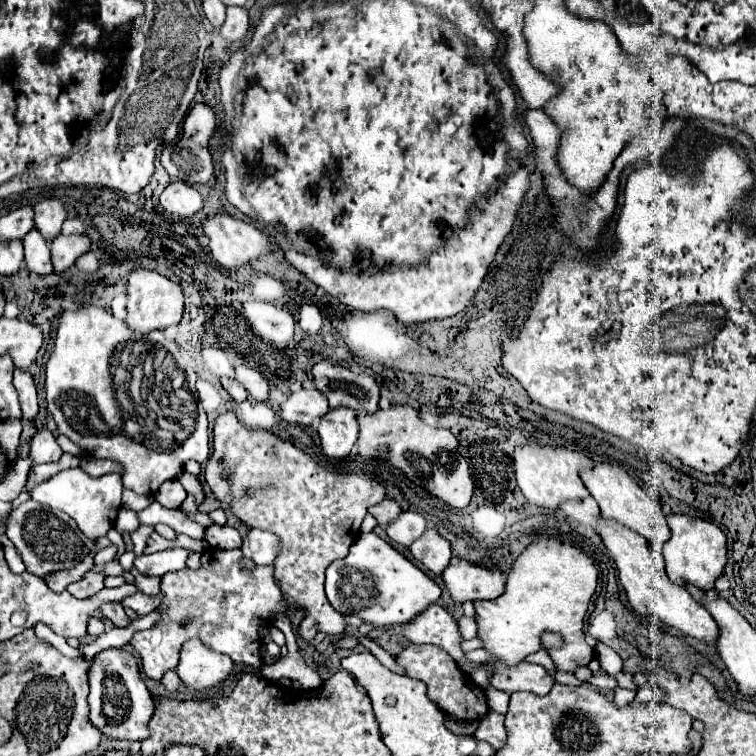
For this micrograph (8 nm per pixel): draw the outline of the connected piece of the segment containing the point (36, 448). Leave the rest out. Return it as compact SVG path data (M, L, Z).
M48 427L40 429L32 443L30 443L30 459L32 459L32 467L38 465L38 463L52 463L52 461L58 461L62 455L62 449L58 447L54 435L50 433Z

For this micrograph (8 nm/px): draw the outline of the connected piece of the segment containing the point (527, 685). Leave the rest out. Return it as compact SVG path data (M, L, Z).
M520 663L512 669L500 667L498 673L490 679L490 685L494 689L500 689L500 691L506 691L506 693L530 691L530 693L542 697L552 689L554 681L546 673L544 667L534 665L534 663Z

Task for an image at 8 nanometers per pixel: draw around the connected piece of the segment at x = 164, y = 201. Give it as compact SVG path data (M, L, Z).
M174 181L170 183L164 193L160 195L160 205L178 217L192 217L198 211L202 211L204 203L202 203L202 195L188 185L186 181Z

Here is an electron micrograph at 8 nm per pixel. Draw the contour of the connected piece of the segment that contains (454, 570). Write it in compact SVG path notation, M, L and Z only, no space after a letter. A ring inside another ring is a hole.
M460 557L450 561L442 573L442 579L456 603L496 599L504 591L504 575L500 571L472 565Z

